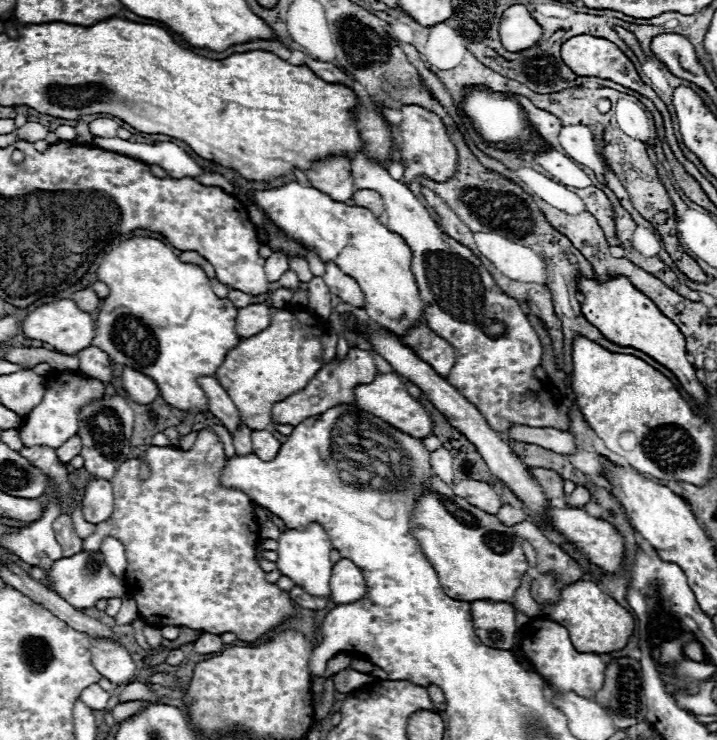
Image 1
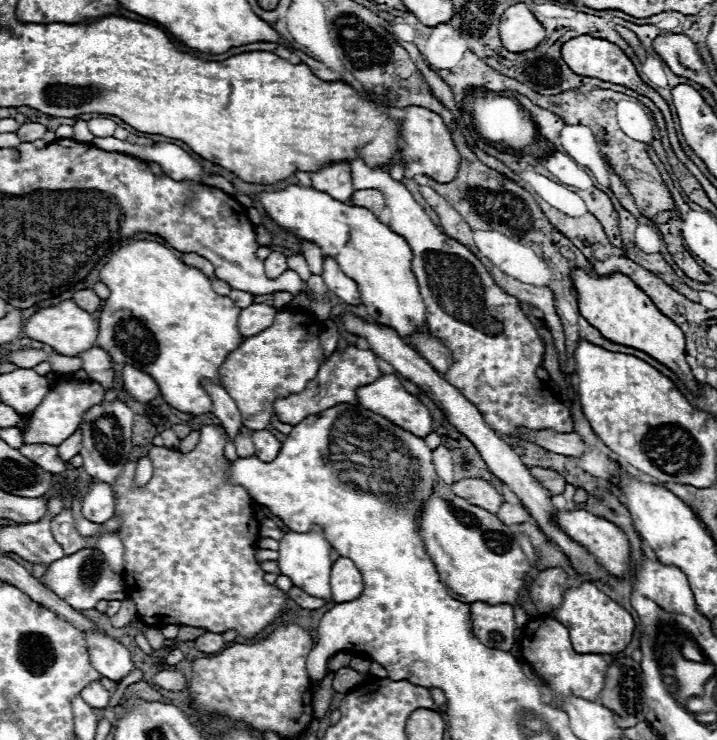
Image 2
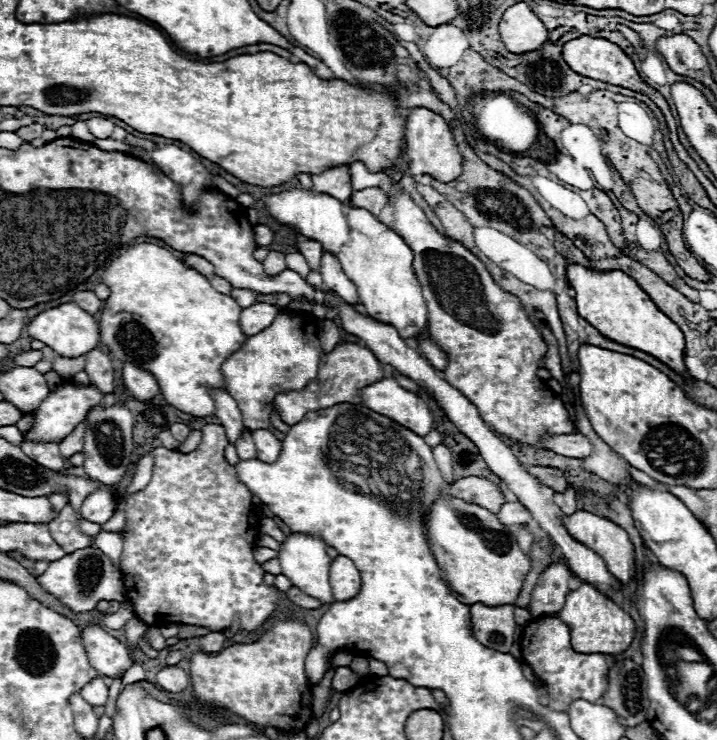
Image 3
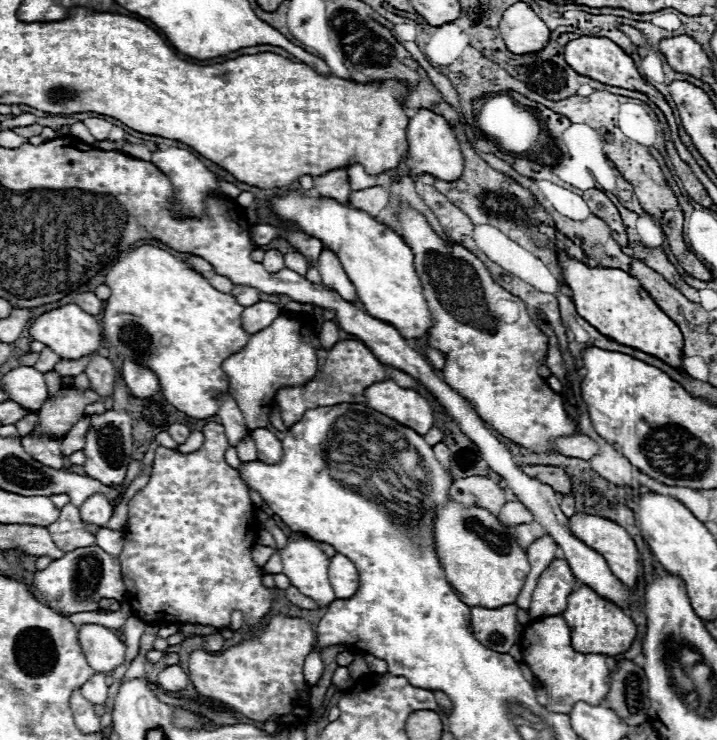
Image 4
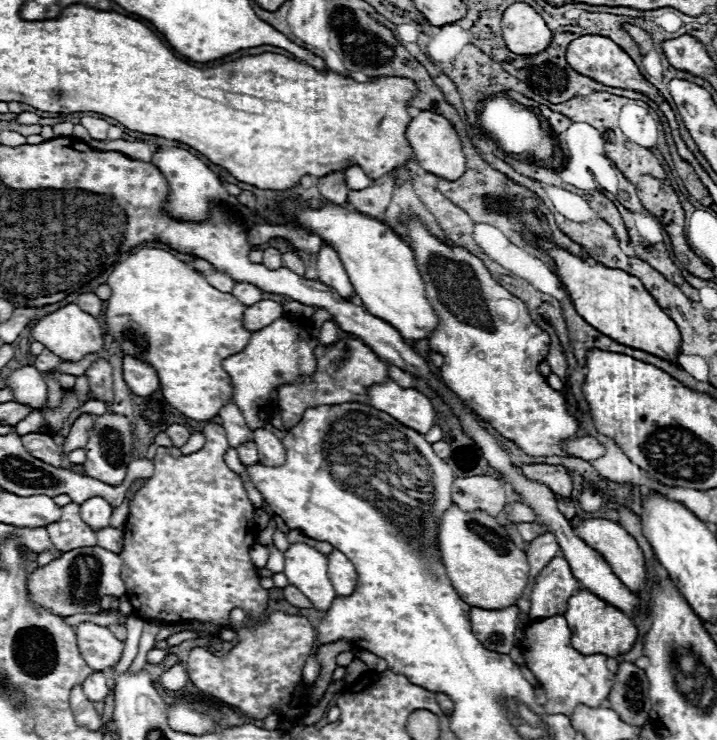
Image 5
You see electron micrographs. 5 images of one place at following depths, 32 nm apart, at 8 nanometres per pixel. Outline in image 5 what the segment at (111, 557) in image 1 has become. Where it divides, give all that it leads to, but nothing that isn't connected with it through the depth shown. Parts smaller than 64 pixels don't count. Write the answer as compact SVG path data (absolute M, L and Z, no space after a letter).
M104 528L104 530L98 530L96 536L98 536L98 544L104 546L104 550L112 550L114 554L122 550L122 530Z

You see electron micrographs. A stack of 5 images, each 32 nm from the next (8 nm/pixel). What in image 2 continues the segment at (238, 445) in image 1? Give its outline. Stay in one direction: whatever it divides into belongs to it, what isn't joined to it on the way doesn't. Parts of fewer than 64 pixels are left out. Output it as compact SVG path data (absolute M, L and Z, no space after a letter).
M242 426L240 428L240 434L236 434L234 438L234 446L236 446L236 452L240 458L246 458L246 456L252 456L254 454L254 444L252 444L252 430Z

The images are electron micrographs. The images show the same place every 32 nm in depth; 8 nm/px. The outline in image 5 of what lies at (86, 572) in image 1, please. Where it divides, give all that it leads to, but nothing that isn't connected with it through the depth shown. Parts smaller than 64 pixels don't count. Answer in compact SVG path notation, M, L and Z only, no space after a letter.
M100 546L76 548L64 552L60 558L52 560L44 568L36 568L28 576L28 594L30 600L58 616L72 616L78 612L100 612L100 598L114 596L122 598L126 594L124 582L120 580L122 560L118 554L112 554Z

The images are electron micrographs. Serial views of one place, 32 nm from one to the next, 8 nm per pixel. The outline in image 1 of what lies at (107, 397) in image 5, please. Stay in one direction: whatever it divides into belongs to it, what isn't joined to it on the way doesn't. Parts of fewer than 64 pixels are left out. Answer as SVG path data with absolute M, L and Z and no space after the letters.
M88 346L84 350L80 350L76 354L76 358L80 360L80 366L78 370L82 370L86 376L92 376L92 378L98 378L102 380L104 384L112 380L112 362L108 358L108 354L104 354L100 348L96 346Z

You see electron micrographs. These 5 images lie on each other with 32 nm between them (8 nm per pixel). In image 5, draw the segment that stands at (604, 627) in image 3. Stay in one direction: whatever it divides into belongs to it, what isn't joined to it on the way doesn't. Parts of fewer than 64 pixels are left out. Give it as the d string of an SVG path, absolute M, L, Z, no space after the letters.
M588 588L578 590L568 600L568 610L564 612L564 618L568 620L568 626L572 630L572 646L582 654L606 654L606 656L626 654L632 648L638 634L632 618L628 618L622 610L592 594Z

